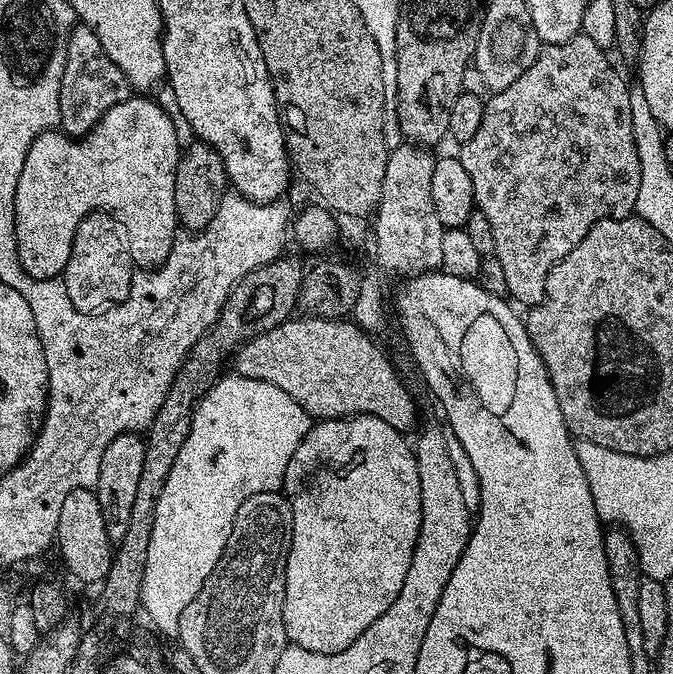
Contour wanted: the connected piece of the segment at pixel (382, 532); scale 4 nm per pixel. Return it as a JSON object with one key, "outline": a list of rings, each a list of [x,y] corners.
{"outline":[[[346,416],[313,423],[306,438],[302,438],[298,450],[294,450],[294,458],[290,458],[290,466],[286,466],[282,485],[282,491],[292,507],[292,541],[286,562],[282,622],[285,634],[295,647],[314,650],[314,654],[338,654],[346,650],[346,646],[354,643],[378,618],[382,618],[382,614],[386,614],[390,606],[394,606],[394,598],[398,598],[402,590],[402,582],[406,582],[406,574],[410,570],[410,562],[416,549],[422,522],[422,486],[418,482],[418,462],[413,445],[409,441],[407,444],[404,439],[406,439],[405,433],[394,430],[394,426],[382,422],[382,418]]]}

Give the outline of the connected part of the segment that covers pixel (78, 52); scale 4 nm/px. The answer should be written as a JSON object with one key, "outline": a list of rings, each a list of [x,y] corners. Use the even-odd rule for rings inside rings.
{"outline":[[[77,23],[66,42],[66,70],[62,70],[60,83],[60,123],[65,136],[79,138],[84,136],[110,106],[118,106],[118,102],[128,99],[130,85],[126,74],[114,66],[110,54],[102,50],[102,42],[98,42],[98,34],[90,26]]]}

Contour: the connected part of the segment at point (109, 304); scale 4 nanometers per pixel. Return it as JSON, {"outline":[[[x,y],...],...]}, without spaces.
{"outline":[[[90,212],[74,234],[70,258],[66,262],[62,279],[70,302],[79,312],[91,316],[108,314],[123,300],[127,300],[132,285],[134,265],[126,226],[105,212]]]}

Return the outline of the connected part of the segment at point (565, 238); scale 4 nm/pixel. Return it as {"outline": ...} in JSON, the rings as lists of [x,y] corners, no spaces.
{"outline":[[[578,34],[561,44],[543,45],[539,54],[536,55],[536,61],[530,66],[530,70],[526,70],[526,74],[522,74],[522,78],[518,78],[512,85],[506,86],[506,90],[491,93],[484,100],[482,122],[479,123],[474,138],[470,138],[458,148],[459,160],[465,166],[473,182],[475,207],[482,214],[486,214],[486,219],[489,220],[490,227],[494,230],[494,246],[496,247],[494,260],[500,263],[500,272],[504,275],[505,286],[508,287],[509,293],[507,292],[507,295],[517,305],[524,304],[525,309],[530,309],[538,302],[542,302],[546,290],[546,278],[550,274],[550,270],[558,262],[562,262],[562,258],[566,258],[566,254],[570,254],[570,250],[574,250],[574,246],[578,246],[578,242],[582,242],[582,238],[586,238],[586,234],[590,230],[590,226],[594,226],[594,222],[602,222],[606,218],[626,218],[636,211],[640,164],[639,152],[635,146],[634,130],[631,128],[630,98],[628,96],[630,84],[612,69],[608,55],[609,53],[605,49],[596,46],[590,38],[583,34]]]}

